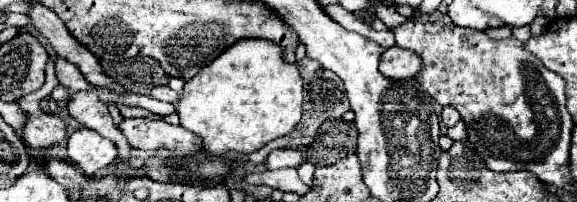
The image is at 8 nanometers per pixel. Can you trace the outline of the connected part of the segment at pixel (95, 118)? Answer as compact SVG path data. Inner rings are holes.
M86 91L74 93L72 101L68 103L68 111L76 121L86 125L88 129L98 131L102 137L110 139L118 147L118 159L126 159L134 151L134 147L130 147L122 131L118 131L118 127L114 125L108 107L100 103L96 93L86 93Z

